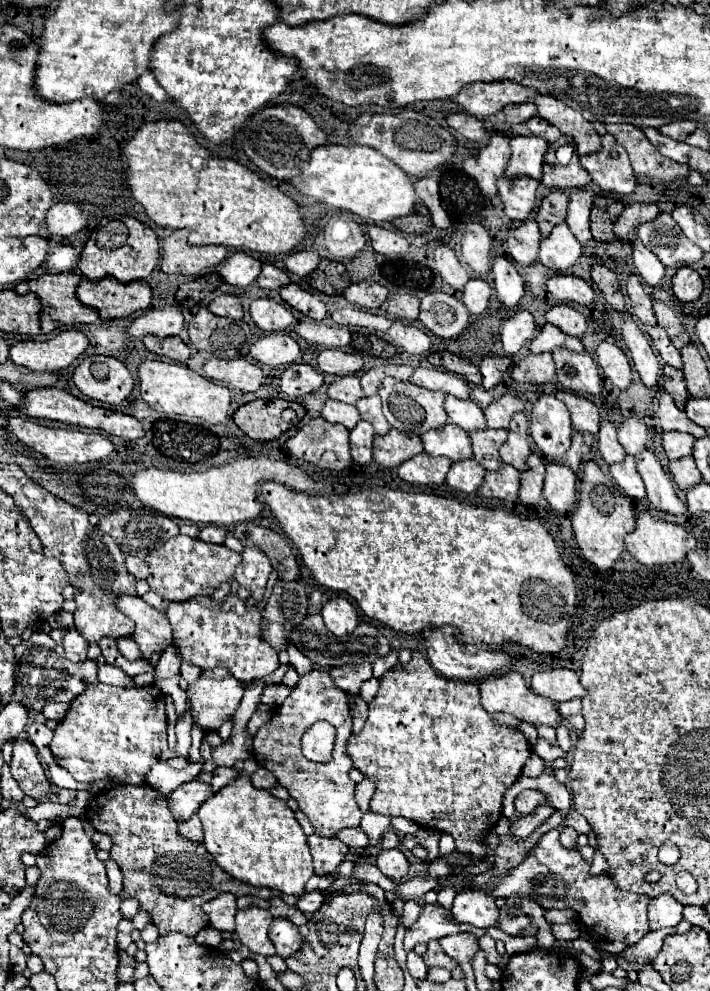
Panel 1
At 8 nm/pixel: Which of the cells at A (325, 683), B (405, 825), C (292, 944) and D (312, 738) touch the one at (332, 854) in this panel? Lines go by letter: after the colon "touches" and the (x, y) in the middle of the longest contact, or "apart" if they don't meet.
A: touches (324, 835)
B: apart
C: apart
D: apart

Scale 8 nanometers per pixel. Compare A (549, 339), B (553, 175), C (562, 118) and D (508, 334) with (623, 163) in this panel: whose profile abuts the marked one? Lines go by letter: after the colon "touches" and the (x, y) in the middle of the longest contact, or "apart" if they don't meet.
A: apart
B: touches (585, 169)
C: touches (593, 151)
D: apart

